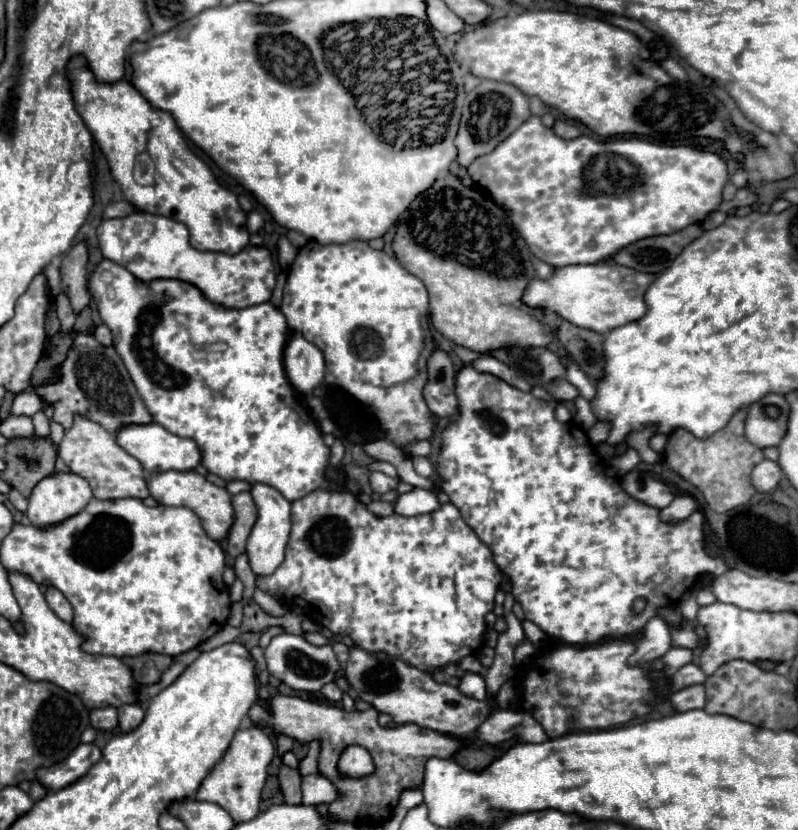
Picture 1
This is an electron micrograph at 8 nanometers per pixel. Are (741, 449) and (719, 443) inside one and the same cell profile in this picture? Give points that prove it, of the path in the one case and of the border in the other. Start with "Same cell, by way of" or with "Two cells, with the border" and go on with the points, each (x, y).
Same cell, by way of (730, 450)

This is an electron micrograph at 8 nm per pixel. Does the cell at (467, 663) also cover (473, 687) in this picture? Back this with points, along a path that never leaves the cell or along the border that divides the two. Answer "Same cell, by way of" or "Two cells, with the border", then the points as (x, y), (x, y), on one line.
Two cells, with the border (464, 673), (474, 672), (475, 674), (480, 674), (481, 676), (484, 676)

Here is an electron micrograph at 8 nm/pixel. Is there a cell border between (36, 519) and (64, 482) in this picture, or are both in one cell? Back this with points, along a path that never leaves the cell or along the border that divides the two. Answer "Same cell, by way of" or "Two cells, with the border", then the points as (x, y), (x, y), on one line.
Same cell, by way of (37, 520), (65, 499)

